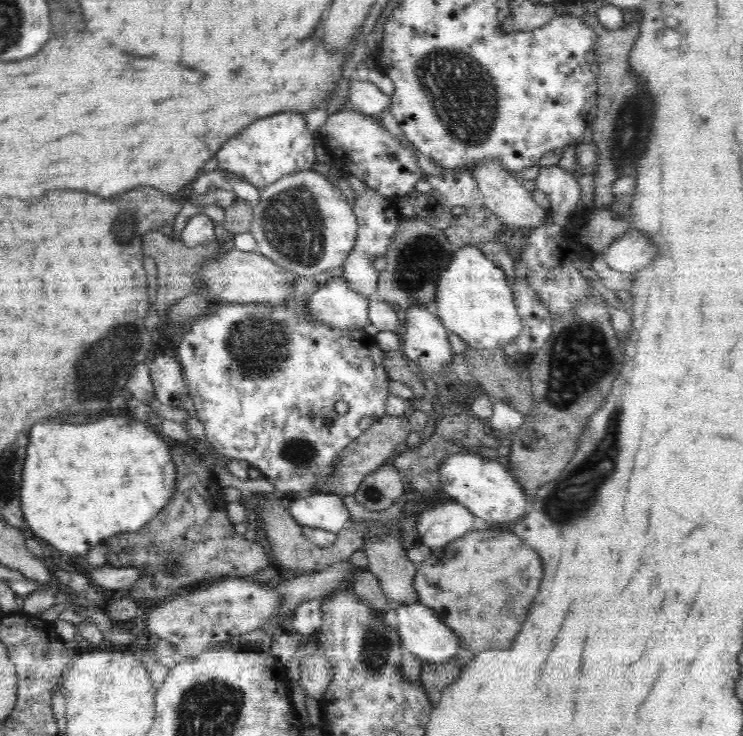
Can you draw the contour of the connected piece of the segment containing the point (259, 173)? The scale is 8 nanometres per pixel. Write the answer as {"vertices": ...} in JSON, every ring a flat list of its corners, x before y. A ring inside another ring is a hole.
{"vertices":[[296,111,280,112,276,116,266,116,248,125,240,136,234,136,216,154,218,169,224,173,246,179,255,187,267,187,283,176,310,170,315,162,314,134,306,125,305,114]]}

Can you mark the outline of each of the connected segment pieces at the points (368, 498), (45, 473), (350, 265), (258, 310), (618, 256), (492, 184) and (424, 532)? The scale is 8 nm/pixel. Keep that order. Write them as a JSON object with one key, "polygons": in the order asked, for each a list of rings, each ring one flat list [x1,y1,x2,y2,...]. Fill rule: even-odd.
{"polygons":[[[384,464,370,472,353,495,369,511,383,511,404,494,402,486,404,482,399,471,393,465]],[[109,411,108,414,114,414,114,416,100,416,98,422,94,422,94,424,62,424,60,420,46,420,42,424,36,424,30,430,30,442,28,442,28,448,26,448,26,460,24,460,22,469,20,489,22,514,33,534,41,537,62,553,68,553,72,557,86,555,94,546,110,538,110,536,126,532,138,532,168,504,175,487,176,465,174,465,169,451,171,445,166,445,166,441,164,441,166,436,162,433,156,433,156,429,148,423,130,417,119,416,112,411]],[[369,190,363,195,357,196,352,210,355,212,359,230,356,235,354,248,350,251,348,258,343,262,342,278,348,281,350,288,358,293,364,293,366,297,374,297,374,292,378,284,378,272,372,265,374,256,386,256,388,246,392,244,392,238,398,230,398,199,388,199,380,195,378,191]],[[298,277,293,282,293,293,285,303,281,305,268,305,266,303,223,303,217,304,215,308,197,317,192,322,192,328,184,335,180,346,178,346,179,364,182,367,185,384,194,403,197,418,204,425,205,437,218,452,226,458,236,459,238,462,244,460,250,463,250,466,261,471,270,484,275,488,275,494,279,496,289,495,295,492,327,492,327,490,316,490,316,484,324,484,330,480,330,476,334,474,334,470,339,466,338,460,343,456,342,450,346,448,352,440,367,431,377,420,386,416,385,404,391,396,388,389,388,380,390,379,383,366,385,352,378,347,378,343,374,337,369,336,360,328,331,328,326,324,315,322,308,313,306,313,306,302,310,300,310,296,318,290,318,284,313,279],[338,402,346,402,348,404,348,412,346,414,336,413,336,404],[325,417,333,418,333,425,327,427,324,424]],[[632,230,610,243,603,250,603,258,615,271,629,272,634,275,654,260,656,250,658,247,648,239,646,233]],[[486,160,470,168,480,192,481,203,495,214,505,226,516,228,533,228,546,219,547,211,533,199,532,193,522,186,511,171,504,170,499,160]],[[451,497,426,509,417,518,419,542,431,550,441,549,474,531,475,516]]]}

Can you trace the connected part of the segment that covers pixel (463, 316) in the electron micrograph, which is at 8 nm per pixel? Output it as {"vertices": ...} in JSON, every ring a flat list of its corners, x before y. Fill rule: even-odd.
{"vertices":[[477,246,456,248,452,262,438,278,434,306,445,329,476,351,502,349,522,333,520,315,505,272]]}

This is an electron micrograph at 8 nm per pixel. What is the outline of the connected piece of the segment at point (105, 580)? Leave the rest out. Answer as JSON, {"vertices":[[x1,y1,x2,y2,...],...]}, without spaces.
{"vertices":[[108,564,103,567,97,567,86,576,92,584,100,586,111,593,120,588,132,588,138,582,138,578,142,576,142,570,139,567,113,567]]}

